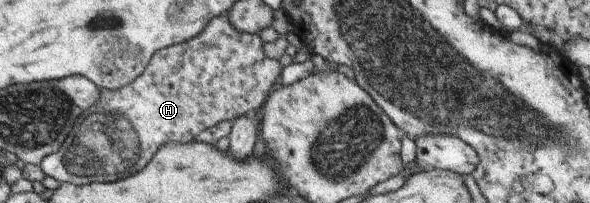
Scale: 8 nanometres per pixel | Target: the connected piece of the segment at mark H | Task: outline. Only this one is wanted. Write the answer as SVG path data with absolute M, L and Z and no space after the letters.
M227 16L213 18L209 28L205 28L197 38L157 52L144 75L133 84L117 90L102 90L101 100L85 112L59 152L49 154L41 162L41 170L61 185L113 183L144 171L165 144L187 144L195 141L205 130L212 131L219 124L235 122L259 110L268 100L269 88L279 72L279 64L275 59L269 60L263 46L259 34L239 32Z

